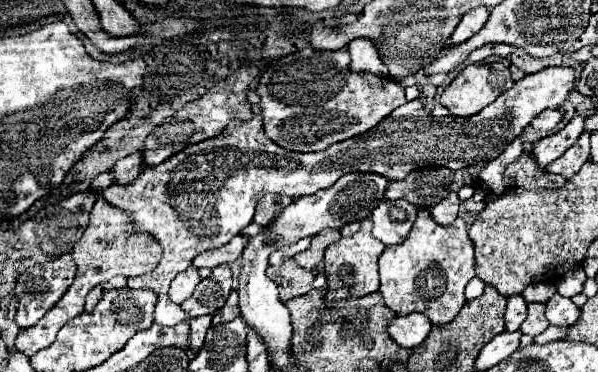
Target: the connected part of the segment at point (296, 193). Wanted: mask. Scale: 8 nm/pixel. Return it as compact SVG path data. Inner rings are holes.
M545 67L539 73L515 81L499 99L467 119L451 115L433 117L423 109L419 99L413 99L387 115L375 129L335 143L319 153L293 153L271 143L263 133L259 115L251 121L231 121L219 137L189 145L161 165L139 173L133 183L111 185L101 193L109 205L123 209L131 217L137 233L153 235L163 247L161 263L147 275L131 277L127 287L155 291L159 297L153 313L155 323L177 325L187 319L187 313L167 297L169 283L193 263L195 255L217 249L241 233L241 229L253 221L261 195L277 193L293 199L313 195L319 189L331 187L341 175L351 171L379 173L397 181L423 165L465 169L469 165L489 163L521 135L535 115L545 109L563 107L573 89L573 81L573 67Z

